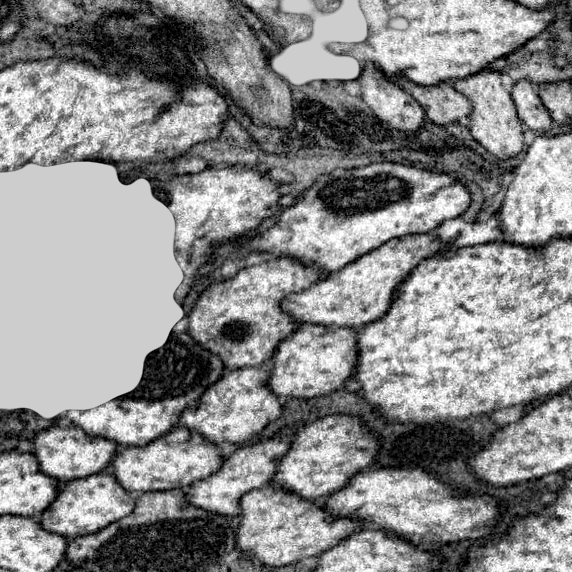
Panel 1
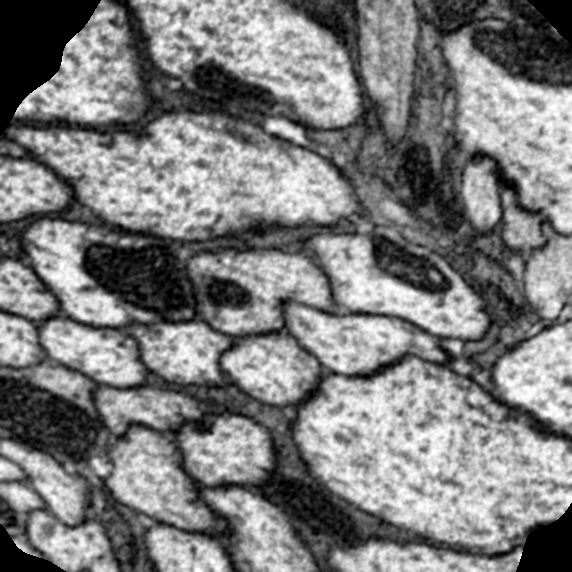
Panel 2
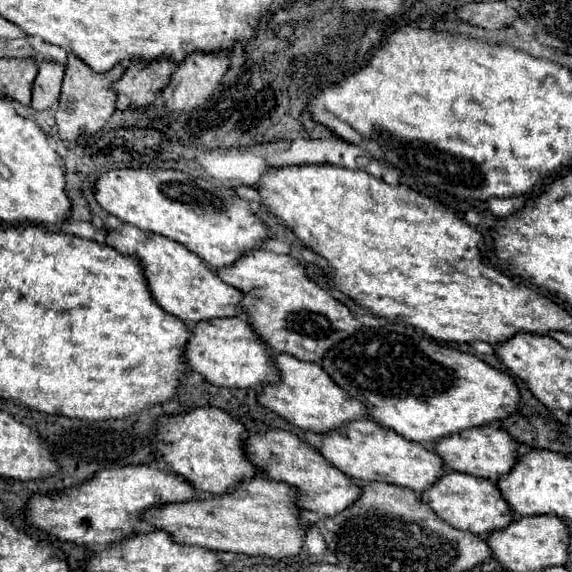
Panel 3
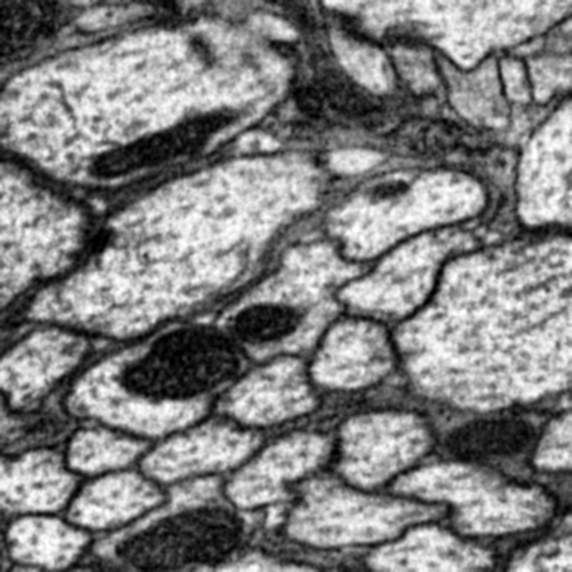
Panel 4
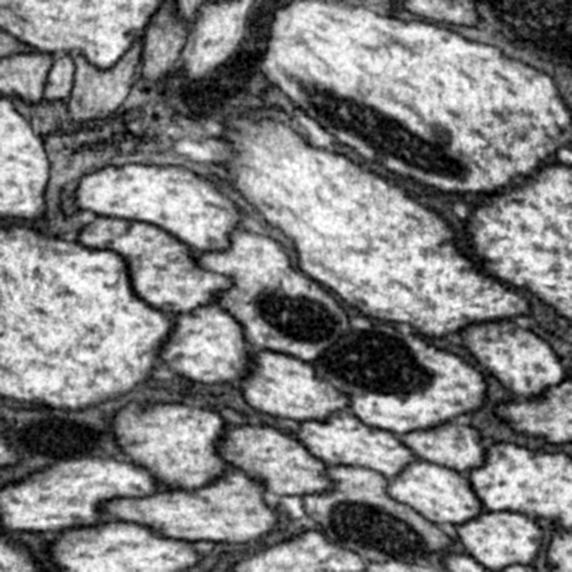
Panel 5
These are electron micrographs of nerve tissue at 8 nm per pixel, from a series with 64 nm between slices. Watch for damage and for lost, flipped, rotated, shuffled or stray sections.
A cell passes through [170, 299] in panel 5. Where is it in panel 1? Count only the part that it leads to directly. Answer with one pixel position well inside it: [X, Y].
[362, 293]

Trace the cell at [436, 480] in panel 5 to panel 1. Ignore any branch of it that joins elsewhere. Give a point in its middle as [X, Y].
[85, 506]

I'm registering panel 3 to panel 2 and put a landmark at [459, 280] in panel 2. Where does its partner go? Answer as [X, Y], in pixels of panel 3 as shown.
[153, 173]

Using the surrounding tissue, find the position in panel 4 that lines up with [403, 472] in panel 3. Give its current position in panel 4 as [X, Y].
[168, 469]

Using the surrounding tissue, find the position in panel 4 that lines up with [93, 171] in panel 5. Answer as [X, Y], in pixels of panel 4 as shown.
[478, 173]

